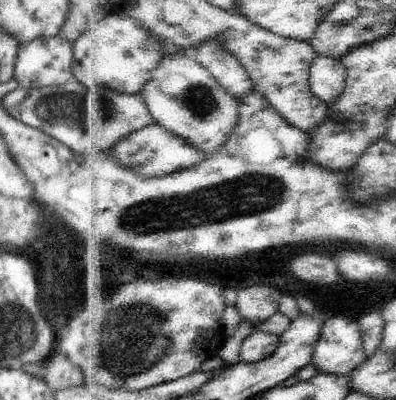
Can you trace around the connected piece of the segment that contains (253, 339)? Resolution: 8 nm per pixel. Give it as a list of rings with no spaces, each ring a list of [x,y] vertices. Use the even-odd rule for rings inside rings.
[[[255,329],[244,339],[240,347],[240,361],[242,362],[260,362],[268,357],[272,357],[282,345],[282,336],[266,333],[262,329]]]

